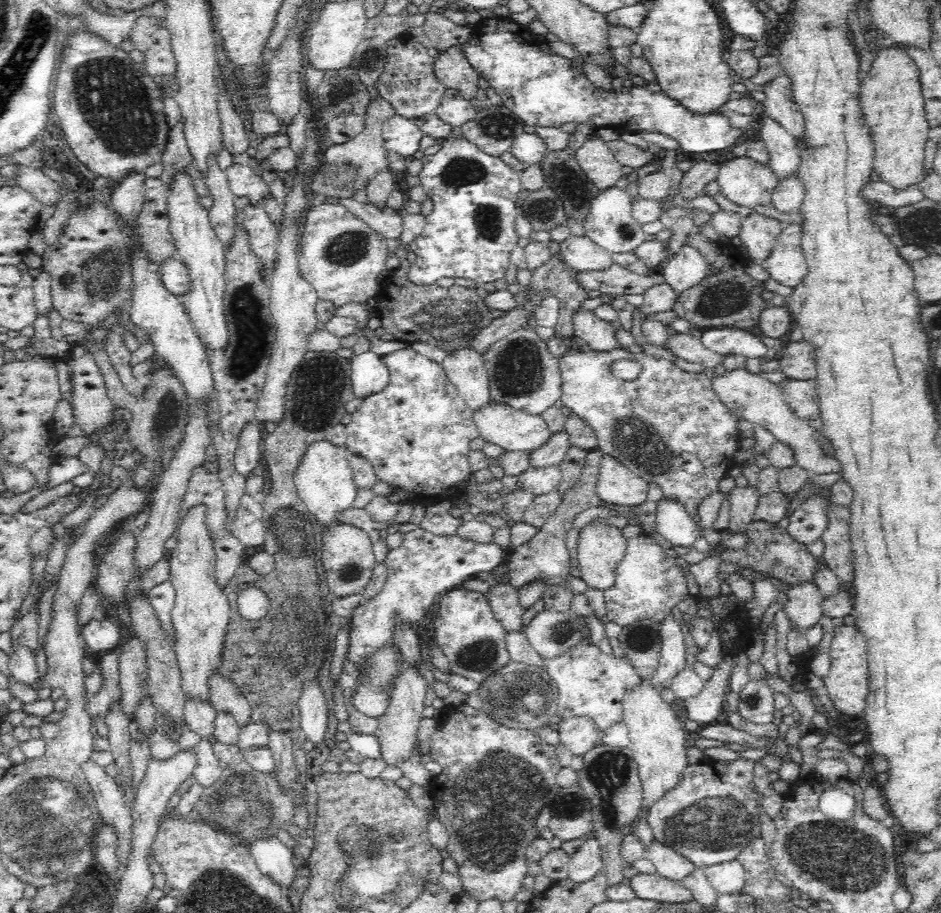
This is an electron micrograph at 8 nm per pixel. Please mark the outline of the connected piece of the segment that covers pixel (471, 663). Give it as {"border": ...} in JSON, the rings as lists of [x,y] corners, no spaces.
{"border":[[[455,588],[439,597],[434,618],[436,644],[449,660],[449,670],[480,683],[511,661],[505,642],[507,632],[495,618],[485,594]]]}

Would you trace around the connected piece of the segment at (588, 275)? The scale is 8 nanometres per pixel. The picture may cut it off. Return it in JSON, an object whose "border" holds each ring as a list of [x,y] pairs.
{"border":[[[614,263],[602,270],[581,272],[577,280],[585,291],[599,290],[601,294],[615,295],[643,295],[647,288],[655,285],[649,274],[636,274]]]}

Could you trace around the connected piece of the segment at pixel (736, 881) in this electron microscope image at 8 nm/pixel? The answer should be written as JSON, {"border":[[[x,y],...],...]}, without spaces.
{"border":[[[738,859],[724,860],[712,866],[703,867],[710,886],[718,894],[742,894],[746,882],[745,870]]]}

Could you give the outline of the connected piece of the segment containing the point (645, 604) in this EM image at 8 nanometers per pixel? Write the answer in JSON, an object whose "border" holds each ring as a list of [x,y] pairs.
{"border":[[[641,534],[626,538],[626,553],[618,564],[615,584],[603,594],[608,620],[624,628],[643,619],[662,624],[672,616],[672,608],[689,595],[689,590],[687,578],[675,563],[674,555],[650,535]]]}

